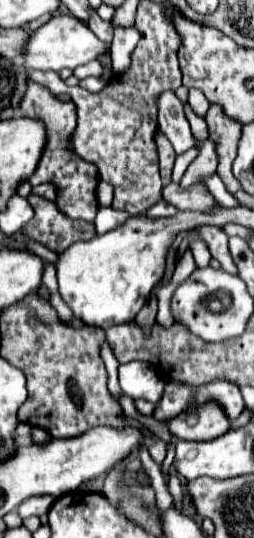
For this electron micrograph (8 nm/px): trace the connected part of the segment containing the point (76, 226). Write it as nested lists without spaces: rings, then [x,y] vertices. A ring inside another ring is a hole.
[[[29,194],[27,198],[35,210],[35,216],[27,226],[23,226],[21,234],[33,242],[39,242],[57,254],[67,250],[71,244],[81,240],[91,240],[95,236],[95,226],[83,220],[73,220],[61,214],[51,200]]]

